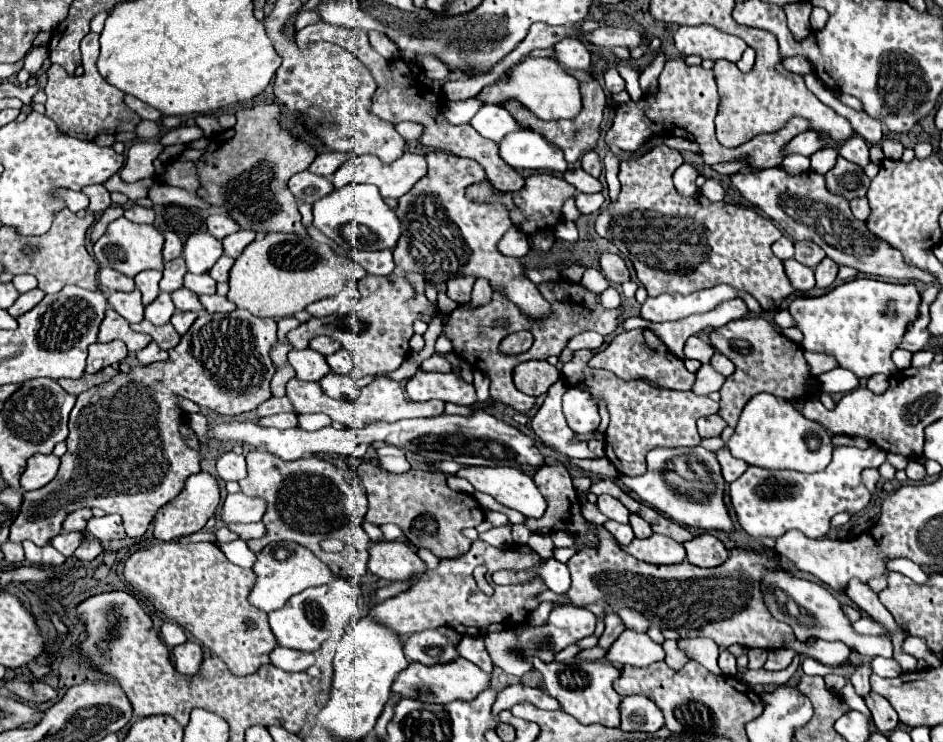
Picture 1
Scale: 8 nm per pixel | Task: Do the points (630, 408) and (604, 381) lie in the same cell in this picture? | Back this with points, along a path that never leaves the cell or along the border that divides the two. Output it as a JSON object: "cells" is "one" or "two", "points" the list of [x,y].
{"cells":"one","points":[[616,395]]}

